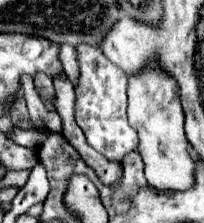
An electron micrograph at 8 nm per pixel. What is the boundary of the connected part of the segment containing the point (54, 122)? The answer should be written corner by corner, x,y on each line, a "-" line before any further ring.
26,76
24,82
22,82
22,90
24,90
24,96
26,96
26,104
28,104
28,112
30,112
30,122
36,126
36,128
58,128
62,126
60,122
60,116
56,112
48,112
34,88
34,84
30,82
30,78

